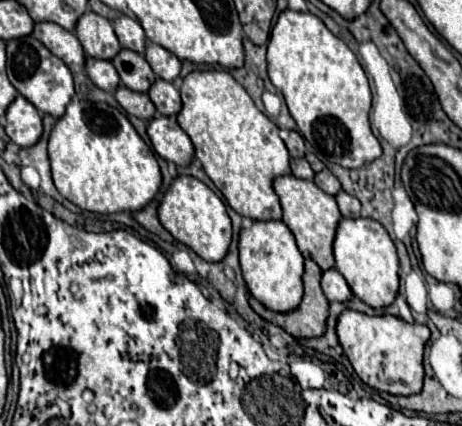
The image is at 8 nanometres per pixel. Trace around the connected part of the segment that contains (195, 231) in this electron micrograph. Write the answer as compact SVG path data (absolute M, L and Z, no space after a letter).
M177 177L173 181L159 203L159 221L179 243L193 249L207 263L221 261L229 251L233 227L227 209L223 201L195 177Z

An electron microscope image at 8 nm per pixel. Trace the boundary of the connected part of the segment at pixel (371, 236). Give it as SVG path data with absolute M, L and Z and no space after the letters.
M341 219L335 235L335 269L345 277L351 291L369 307L381 309L395 301L399 291L399 257L393 239L375 219Z

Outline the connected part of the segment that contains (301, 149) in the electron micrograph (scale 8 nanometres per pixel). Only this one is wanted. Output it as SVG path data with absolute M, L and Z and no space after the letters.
M287 131L283 135L283 141L285 141L291 157L305 157L305 141L297 131Z

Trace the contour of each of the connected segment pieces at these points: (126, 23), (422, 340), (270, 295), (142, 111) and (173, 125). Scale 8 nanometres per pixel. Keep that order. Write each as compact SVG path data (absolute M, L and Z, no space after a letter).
M119 15L113 21L113 29L115 29L115 33L117 33L117 37L119 37L119 41L125 49L131 49L131 51L143 55L143 51L145 51L145 31L135 19Z
M343 311L337 321L339 343L363 383L391 395L415 395L423 389L423 351L431 337L427 325L405 323L393 315L369 317L359 311Z
M255 221L251 227L243 229L239 235L239 261L249 293L267 309L289 313L299 307L303 297L305 259L283 221Z
M119 87L115 91L115 99L119 101L119 105L129 113L129 115L135 115L143 121L151 121L155 115L157 115L157 109L155 105L151 103L149 95L147 93L135 93L127 87Z
M157 115L147 129L153 149L165 159L179 167L187 167L195 159L195 147L189 135L179 127L175 117Z

